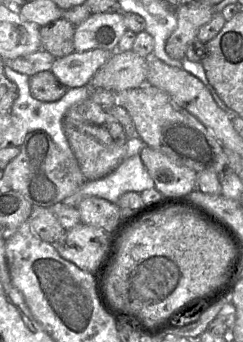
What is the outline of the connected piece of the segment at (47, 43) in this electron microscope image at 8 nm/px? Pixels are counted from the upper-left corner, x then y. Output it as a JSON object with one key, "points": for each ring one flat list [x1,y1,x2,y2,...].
{"points":[[60,18,39,28,42,49,54,58,61,58,74,51,73,36,75,26]]}

